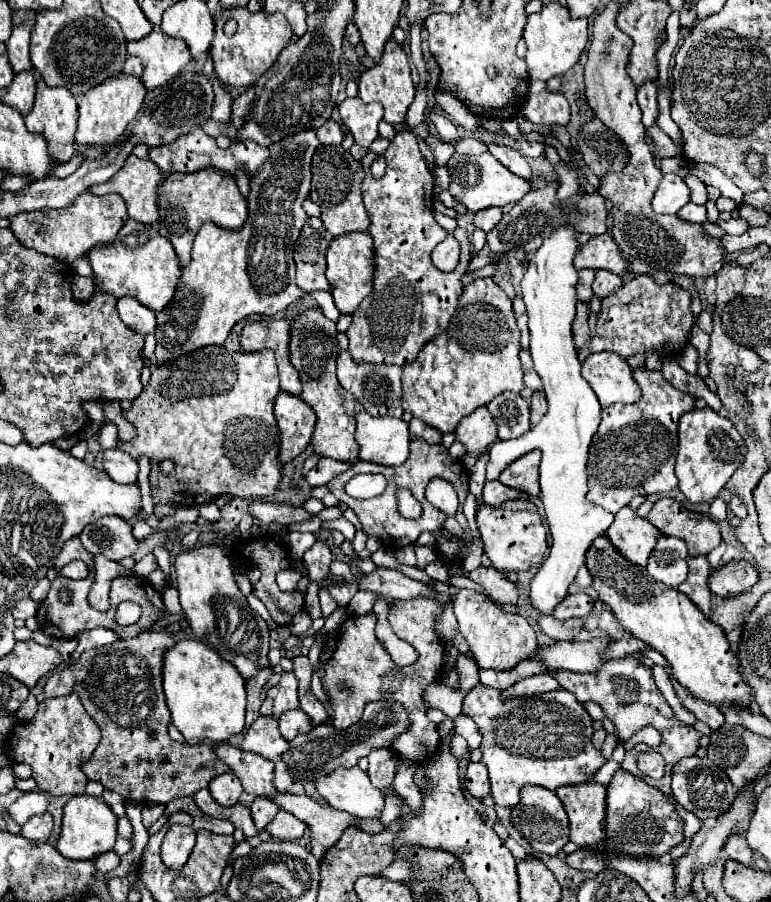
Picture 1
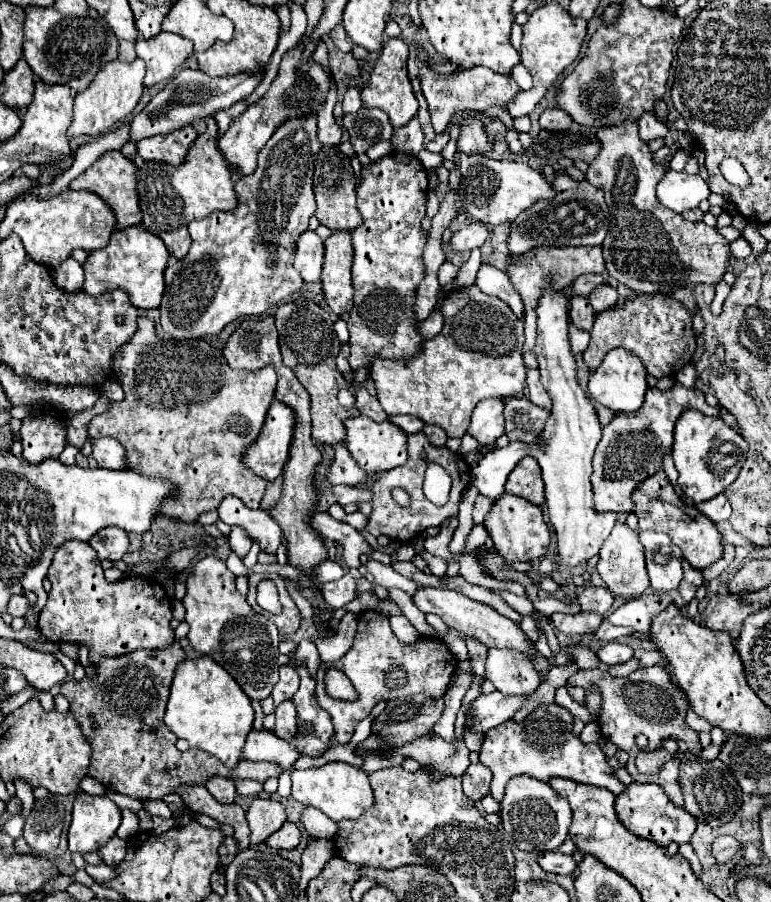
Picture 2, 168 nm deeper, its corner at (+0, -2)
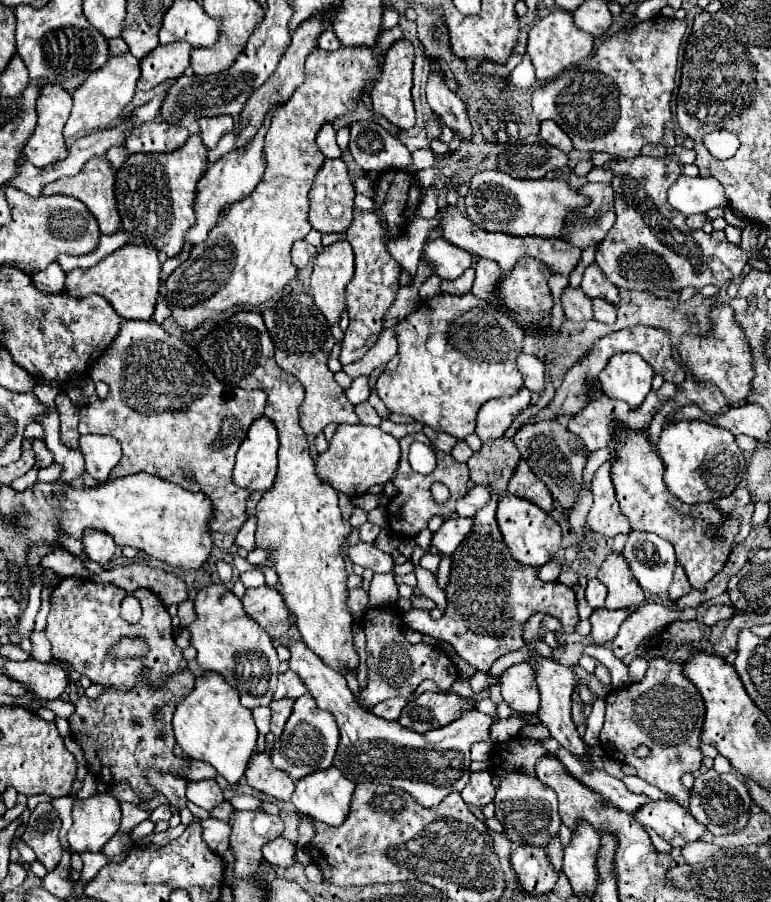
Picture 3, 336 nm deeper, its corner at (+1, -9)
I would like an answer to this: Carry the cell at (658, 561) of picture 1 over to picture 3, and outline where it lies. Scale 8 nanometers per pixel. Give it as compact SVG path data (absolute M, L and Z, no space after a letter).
M630 531L624 547L624 557L640 587L650 595L660 595L670 589L674 579L676 555L674 547L654 533Z

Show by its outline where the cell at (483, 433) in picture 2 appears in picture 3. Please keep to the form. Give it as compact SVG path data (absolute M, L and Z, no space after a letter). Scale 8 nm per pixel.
M522 387L512 397L500 397L494 401L486 401L476 419L476 435L484 441L500 439L504 431L512 425L514 417L530 403L530 393L526 387Z

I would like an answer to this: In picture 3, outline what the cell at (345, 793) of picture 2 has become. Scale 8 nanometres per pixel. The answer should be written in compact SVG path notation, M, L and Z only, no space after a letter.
M330 767L330 769L316 771L316 773L310 773L308 777L298 779L296 781L296 791L294 791L290 801L296 807L296 811L300 811L300 813L304 813L304 815L308 815L316 821L322 821L326 825L338 827L338 825L344 823L344 819L350 813L354 789L356 789L356 783L346 779L336 767Z

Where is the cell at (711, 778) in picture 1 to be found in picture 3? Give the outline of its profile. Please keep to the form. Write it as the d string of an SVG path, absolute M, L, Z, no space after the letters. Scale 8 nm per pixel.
M710 769L704 775L698 775L694 779L694 787L690 789L690 807L688 811L692 813L692 817L706 825L706 829L712 835L726 835L726 833L734 833L740 831L746 825L748 813L750 813L750 795L746 785L734 775L734 773L716 773L714 769Z

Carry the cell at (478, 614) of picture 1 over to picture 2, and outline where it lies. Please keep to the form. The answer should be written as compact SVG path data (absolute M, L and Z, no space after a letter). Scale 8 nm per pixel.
M491 648L489 650L487 662L485 662L485 678L491 680L497 686L499 692L509 694L509 696L531 694L531 692L537 690L537 686L541 682L537 670L533 668L533 664L529 662L527 656L523 656L519 652L513 652L513 650L497 650L497 648Z

